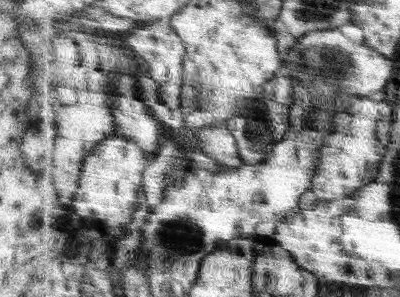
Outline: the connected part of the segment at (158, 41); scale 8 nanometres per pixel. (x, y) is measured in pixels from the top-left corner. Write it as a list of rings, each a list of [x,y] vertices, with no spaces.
[[[155,19],[141,23],[132,33],[125,34],[123,43],[132,49],[141,61],[143,70],[159,84],[160,103],[172,110],[183,108],[183,85],[186,76],[187,45],[174,30],[171,20]]]

